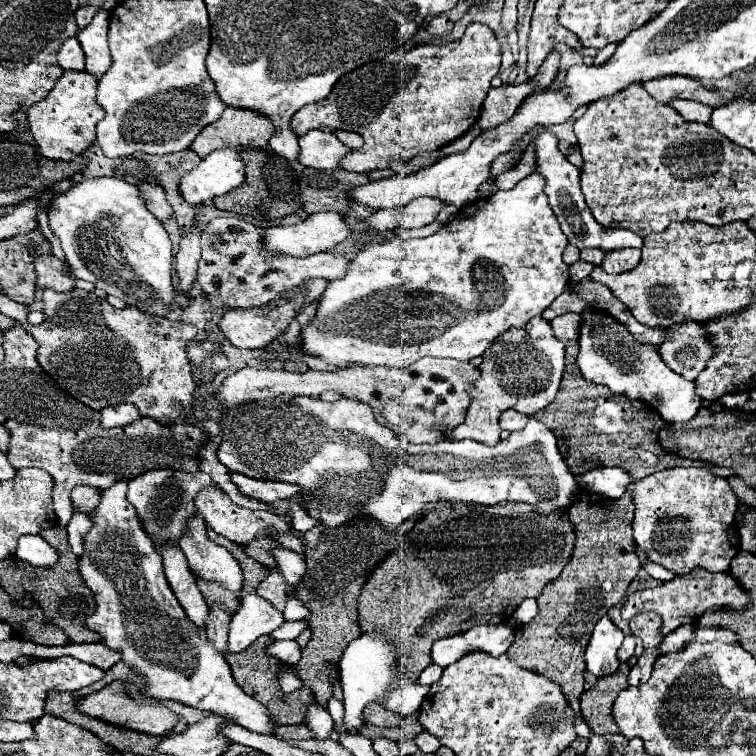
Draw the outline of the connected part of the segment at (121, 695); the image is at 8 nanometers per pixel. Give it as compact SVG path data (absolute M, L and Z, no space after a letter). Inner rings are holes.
M114 681L110 683L108 687L104 687L102 691L98 693L92 693L84 699L78 701L76 705L80 709L82 715L88 715L88 717L94 717L94 719L100 719L100 721L106 721L110 725L118 725L118 727L124 727L124 729L132 729L132 731L140 731L140 733L146 733L146 735L166 735L178 721L178 717L162 707L160 703L152 703L152 705L140 705L140 701L134 701L130 699L126 693L124 693L124 685L120 681Z

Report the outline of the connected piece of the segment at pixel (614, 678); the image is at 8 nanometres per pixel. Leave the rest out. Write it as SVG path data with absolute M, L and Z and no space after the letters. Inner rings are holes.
M622 663L620 669L618 669L618 673L610 675L610 677L600 677L598 683L596 683L596 687L592 687L592 689L588 689L588 691L584 691L580 695L580 711L582 711L584 721L592 729L592 733L596 733L596 735L620 733L620 729L618 729L618 725L616 725L614 717L612 717L612 705L614 705L614 701L618 697L618 691L622 691L622 689L628 687L628 681L626 681L628 673L630 673L630 665L628 663Z

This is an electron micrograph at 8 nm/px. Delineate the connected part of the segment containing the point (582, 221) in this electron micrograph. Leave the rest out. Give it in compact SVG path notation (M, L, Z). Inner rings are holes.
M542 131L536 137L534 145L536 145L536 173L540 173L546 179L544 193L548 195L548 203L550 203L564 235L568 237L570 245L574 245L578 249L598 247L604 251L622 249L622 247L642 247L644 240L640 235L636 235L628 229L604 229L596 223L596 219L592 217L592 213L584 201L584 193L580 189L580 171L566 159L566 155L560 153L558 137L554 133Z

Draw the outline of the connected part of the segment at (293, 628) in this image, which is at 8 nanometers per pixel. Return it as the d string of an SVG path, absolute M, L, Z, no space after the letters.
M290 621L290 623L282 623L278 629L274 629L272 633L268 633L272 639L296 639L302 629L306 629L304 621Z

